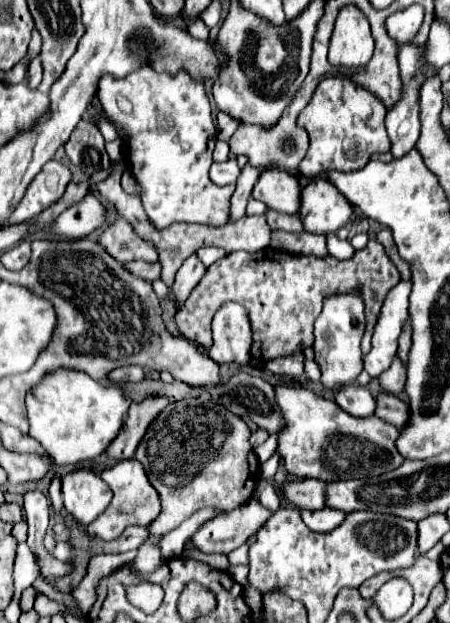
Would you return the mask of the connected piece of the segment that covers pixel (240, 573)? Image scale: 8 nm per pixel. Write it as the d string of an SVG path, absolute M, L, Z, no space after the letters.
M229 566L229 570L227 570L241 586L249 586L249 582L247 582L247 574L249 574L249 568L247 566Z

